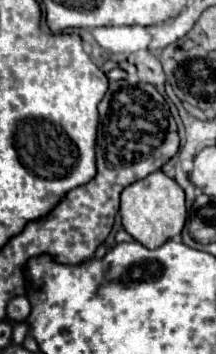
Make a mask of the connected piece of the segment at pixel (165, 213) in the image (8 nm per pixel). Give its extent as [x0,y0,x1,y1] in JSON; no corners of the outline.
[120,170,186,248]

